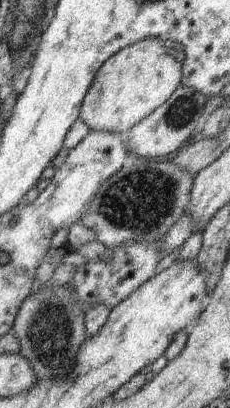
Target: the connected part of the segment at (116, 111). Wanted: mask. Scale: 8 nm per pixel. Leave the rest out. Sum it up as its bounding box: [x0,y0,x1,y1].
[79,40,182,133]

